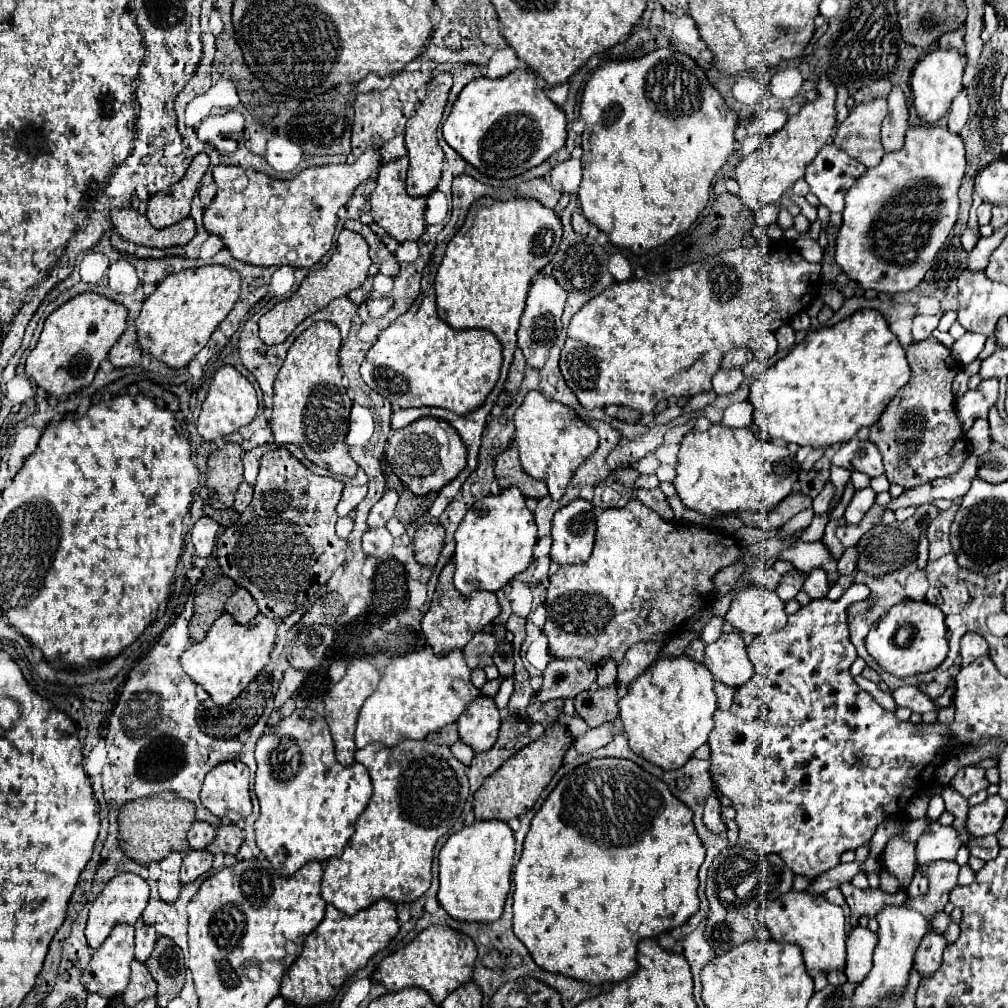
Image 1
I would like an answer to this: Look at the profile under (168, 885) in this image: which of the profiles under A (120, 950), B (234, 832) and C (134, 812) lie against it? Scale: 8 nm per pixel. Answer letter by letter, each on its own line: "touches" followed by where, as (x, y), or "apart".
A: apart
B: apart
C: touches (171, 852)

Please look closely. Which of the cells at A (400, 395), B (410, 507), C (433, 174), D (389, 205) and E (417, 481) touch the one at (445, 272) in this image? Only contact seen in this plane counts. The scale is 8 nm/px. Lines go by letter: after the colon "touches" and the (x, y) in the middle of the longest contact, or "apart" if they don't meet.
A: touches (468, 328)
B: touches (433, 502)
C: apart
D: apart
E: touches (455, 430)

